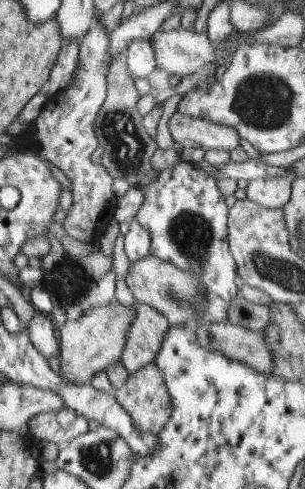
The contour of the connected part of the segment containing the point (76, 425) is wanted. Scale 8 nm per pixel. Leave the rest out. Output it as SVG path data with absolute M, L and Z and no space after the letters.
M66 406L55 412L37 413L26 429L29 429L34 437L56 443L58 449L62 449L75 437L86 434L88 423L86 417Z

